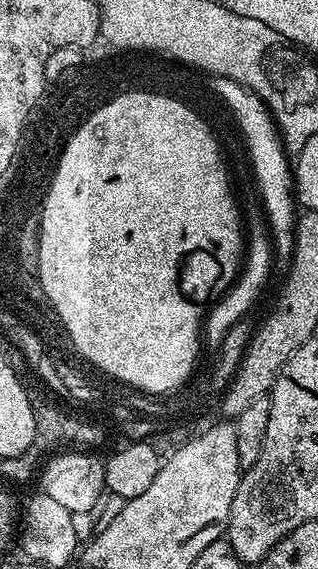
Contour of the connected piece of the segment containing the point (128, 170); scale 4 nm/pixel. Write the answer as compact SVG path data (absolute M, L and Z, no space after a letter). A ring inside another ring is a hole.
M128 95L124 99L116 100L110 107L105 107L100 117L96 117L96 120L72 142L71 148L65 150L63 169L57 176L55 188L48 201L47 220L42 223L43 281L47 284L50 298L55 300L55 308L63 315L65 323L71 327L71 337L79 343L79 349L82 352L90 355L95 363L101 364L105 370L115 372L115 376L120 376L122 380L135 380L135 385L142 388L168 388L170 392L173 392L177 389L179 379L182 379L185 374L191 376L195 372L195 359L199 356L199 340L201 344L201 329L205 324L205 313L213 298L222 296L235 283L241 272L241 261L245 256L245 241L233 230L233 208L237 205L237 198L231 193L231 180L227 177L227 168L223 165L223 152L218 144L217 136L207 136L207 128L203 128L203 124L199 124L199 120L195 120L195 116L187 112L187 108L179 108L179 104L174 104L172 100L160 99L153 95Z

